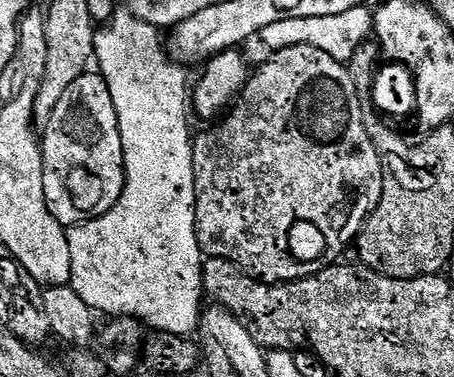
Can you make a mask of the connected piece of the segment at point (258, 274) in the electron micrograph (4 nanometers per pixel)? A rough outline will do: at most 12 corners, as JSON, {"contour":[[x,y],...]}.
{"contour":[[307,45],[193,138],[194,233],[267,285],[294,201],[355,238],[382,157]]}

